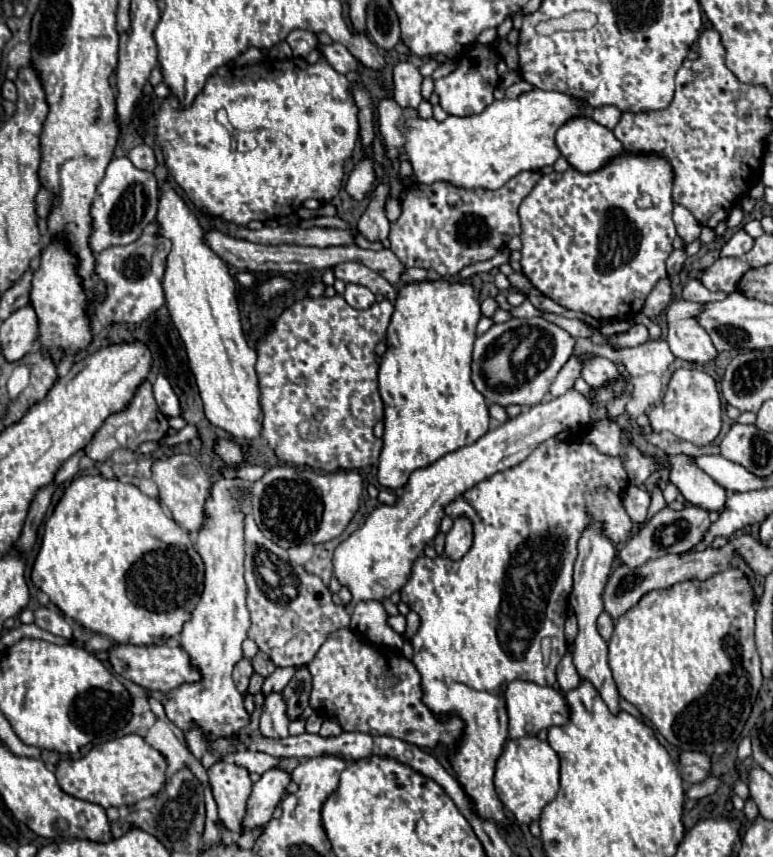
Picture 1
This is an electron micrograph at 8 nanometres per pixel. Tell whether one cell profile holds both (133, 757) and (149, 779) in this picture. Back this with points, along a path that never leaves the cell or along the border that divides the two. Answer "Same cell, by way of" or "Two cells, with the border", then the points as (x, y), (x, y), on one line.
Same cell, by way of (151, 777)

